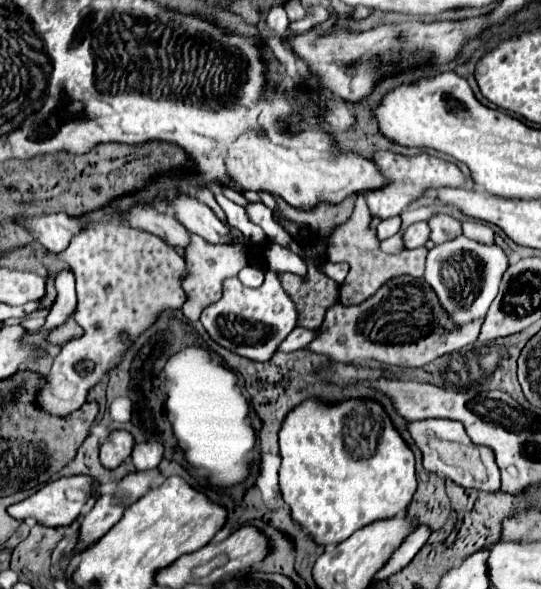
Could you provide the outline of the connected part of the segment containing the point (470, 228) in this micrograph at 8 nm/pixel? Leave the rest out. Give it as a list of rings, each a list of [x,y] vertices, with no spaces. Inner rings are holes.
[[[464,219],[462,221],[462,231],[470,239],[476,239],[476,241],[482,241],[482,243],[492,243],[494,241],[494,231],[486,223],[476,221],[476,219]]]

